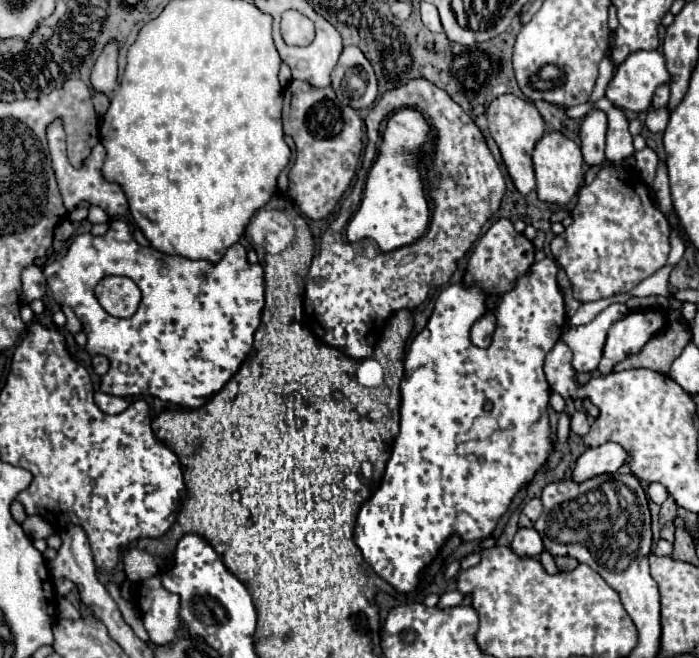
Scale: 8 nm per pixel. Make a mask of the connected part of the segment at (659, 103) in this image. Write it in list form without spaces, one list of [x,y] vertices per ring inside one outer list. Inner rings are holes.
[[[659,85],[655,89],[655,95],[653,95],[653,109],[661,109],[661,107],[667,107],[669,103],[669,85]]]

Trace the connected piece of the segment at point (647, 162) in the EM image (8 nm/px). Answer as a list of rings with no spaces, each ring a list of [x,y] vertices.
[[[645,147],[643,151],[637,151],[635,153],[635,159],[637,159],[637,169],[639,169],[639,175],[645,183],[651,183],[655,179],[655,169],[657,169],[657,155],[653,149]]]

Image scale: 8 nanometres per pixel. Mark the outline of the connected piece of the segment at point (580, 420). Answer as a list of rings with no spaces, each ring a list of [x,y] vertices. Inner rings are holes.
[[[575,411],[573,417],[571,417],[571,431],[579,437],[587,435],[589,433],[589,421],[587,421],[587,415],[583,411]]]

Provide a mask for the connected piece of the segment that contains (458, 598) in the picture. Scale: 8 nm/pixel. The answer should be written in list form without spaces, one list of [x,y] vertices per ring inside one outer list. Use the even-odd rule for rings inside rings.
[[[447,591],[447,593],[443,593],[443,595],[439,597],[437,607],[439,607],[439,609],[449,609],[449,607],[459,605],[461,601],[463,601],[463,595],[461,595],[459,591]]]

